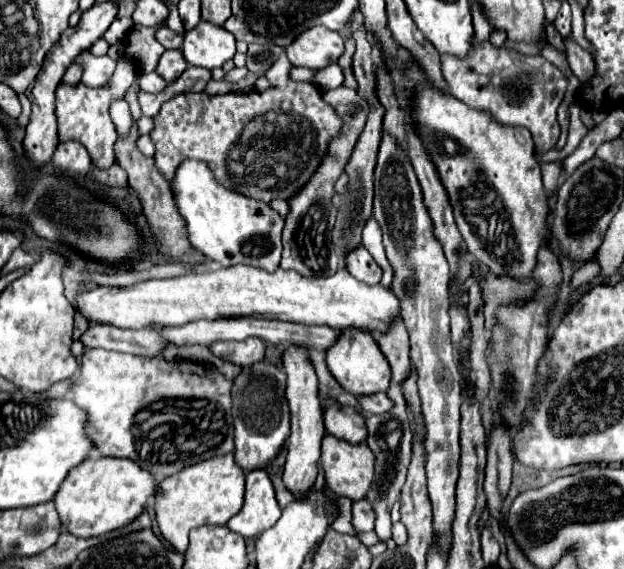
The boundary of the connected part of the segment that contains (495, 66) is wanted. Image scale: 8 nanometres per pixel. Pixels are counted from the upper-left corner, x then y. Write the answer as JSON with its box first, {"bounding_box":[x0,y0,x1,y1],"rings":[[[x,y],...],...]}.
{"bounding_box":[442,40,568,154],"rings":[[[472,40],[472,56],[468,60],[456,60],[456,56],[442,56],[442,76],[448,84],[448,92],[472,108],[488,110],[502,124],[528,128],[536,152],[544,154],[556,146],[560,138],[560,124],[556,110],[566,94],[568,78],[542,56],[526,56],[516,50],[496,48],[490,42],[476,44]]]}

